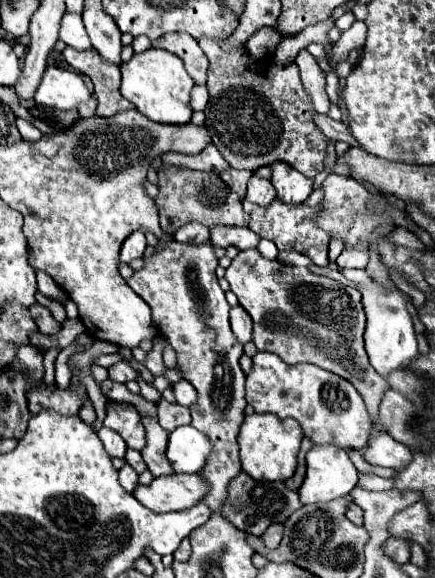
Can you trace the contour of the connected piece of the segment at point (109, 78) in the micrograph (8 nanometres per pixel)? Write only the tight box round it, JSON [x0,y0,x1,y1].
[64,47,132,117]

